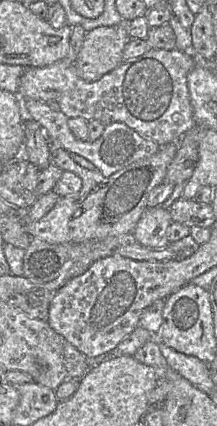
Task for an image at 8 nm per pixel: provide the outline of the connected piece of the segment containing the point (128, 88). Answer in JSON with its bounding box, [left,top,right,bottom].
[17,48,196,145]

